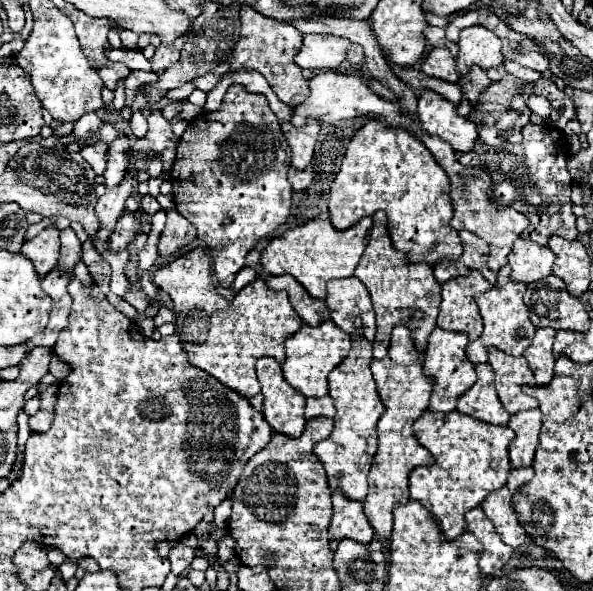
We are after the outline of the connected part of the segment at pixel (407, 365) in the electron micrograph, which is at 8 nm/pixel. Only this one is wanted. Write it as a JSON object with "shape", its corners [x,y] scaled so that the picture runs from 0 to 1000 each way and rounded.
{"shape":[[[671,550],[661,563],[654,601],[641,611],[627,611],[627,635],[634,645],[637,668],[651,689],[637,712],[637,763],[631,770],[627,794],[621,800],[621,838],[614,848],[614,871],[627,888],[631,902],[644,912],[658,912],[661,902],[661,861],[668,851],[688,851],[688,804],[708,787],[728,787],[732,773],[702,746],[695,716],[722,689],[728,665],[728,641],[712,631],[715,601],[698,591],[691,560],[685,550]]]}

